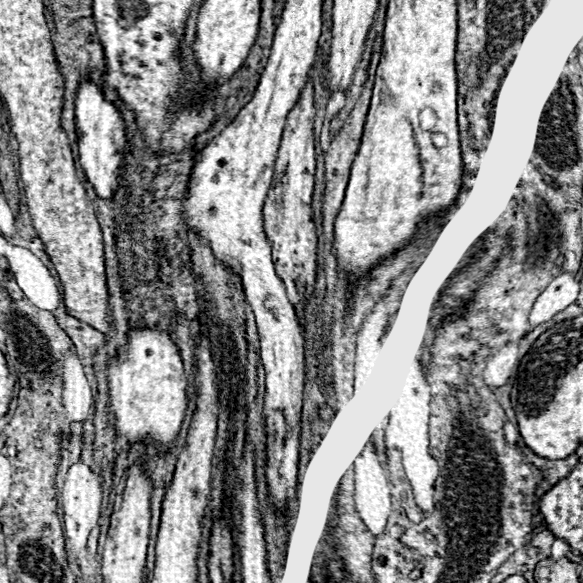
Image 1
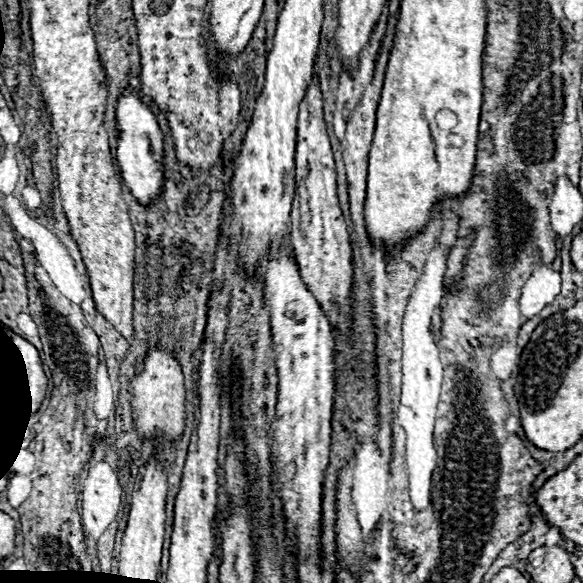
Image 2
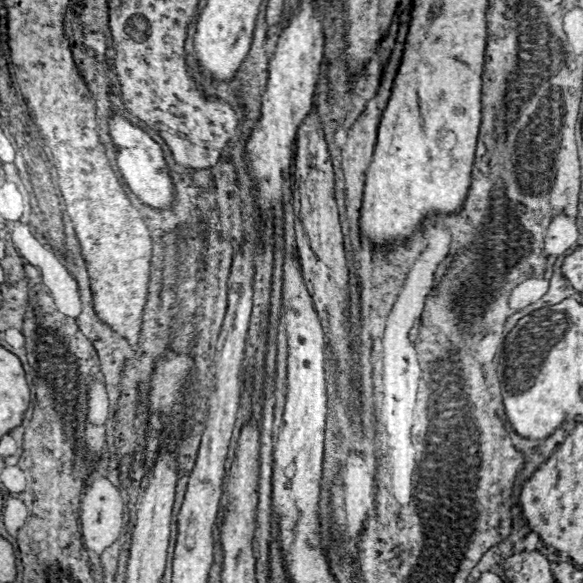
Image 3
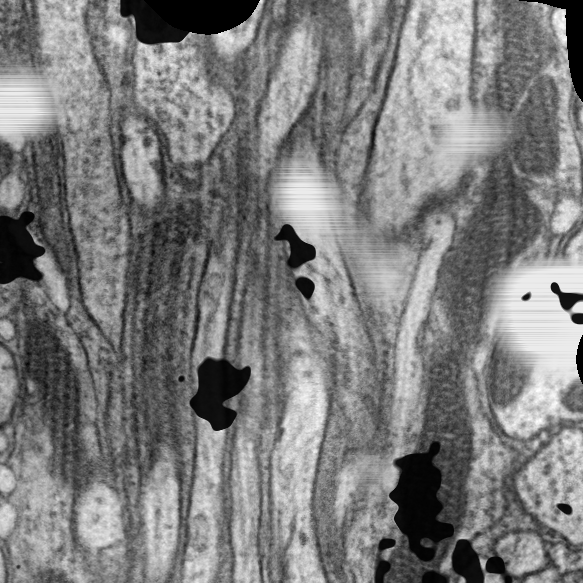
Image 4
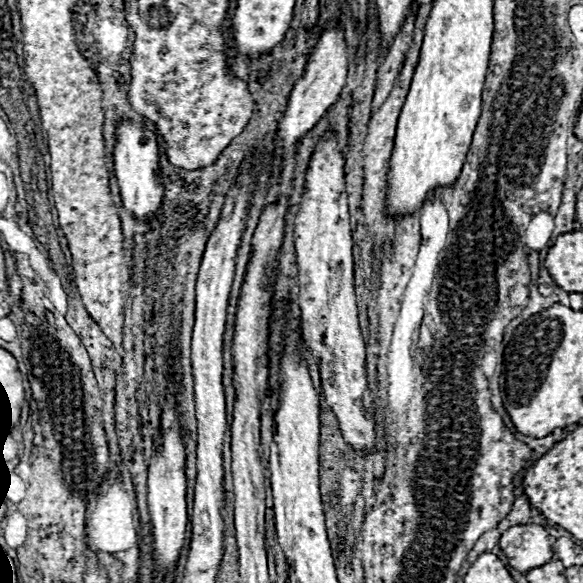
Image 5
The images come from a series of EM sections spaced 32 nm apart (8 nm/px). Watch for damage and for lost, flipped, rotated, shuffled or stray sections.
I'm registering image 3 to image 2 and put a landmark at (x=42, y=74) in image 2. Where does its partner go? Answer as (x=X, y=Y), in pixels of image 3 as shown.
(x=22, y=83)

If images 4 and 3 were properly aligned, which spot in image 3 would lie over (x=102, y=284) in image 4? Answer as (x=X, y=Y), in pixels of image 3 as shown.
(x=117, y=287)

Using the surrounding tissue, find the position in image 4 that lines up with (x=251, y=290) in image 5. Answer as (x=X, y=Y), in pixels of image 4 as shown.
(x=253, y=302)

